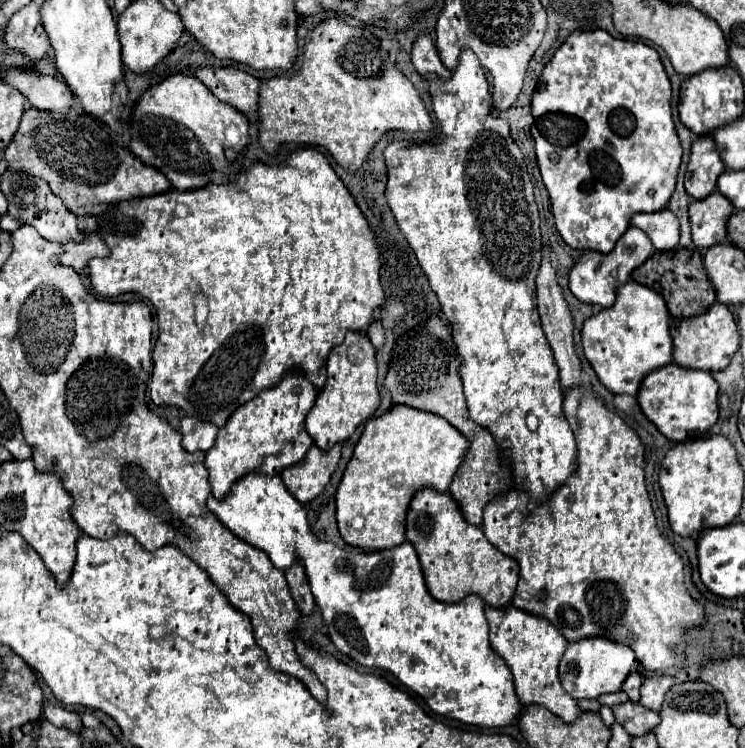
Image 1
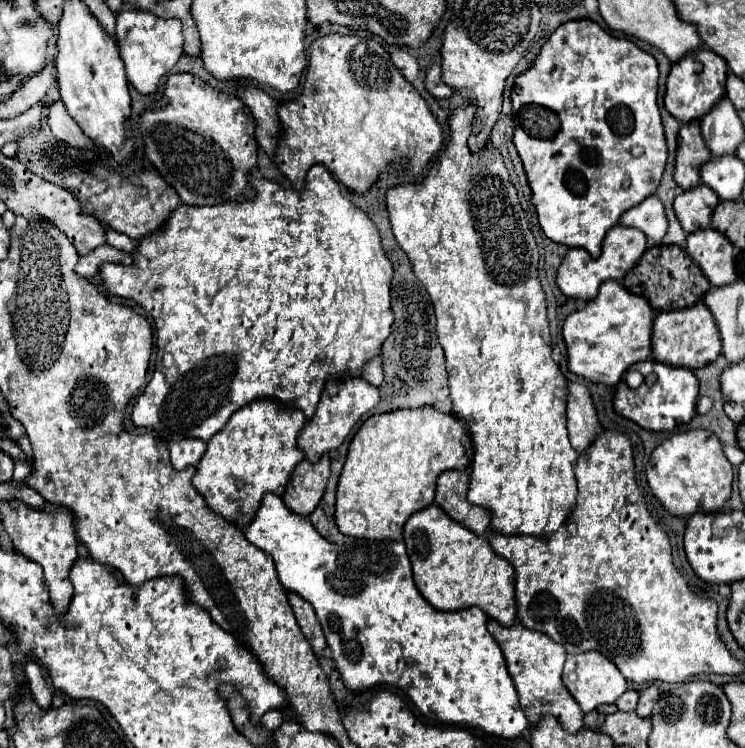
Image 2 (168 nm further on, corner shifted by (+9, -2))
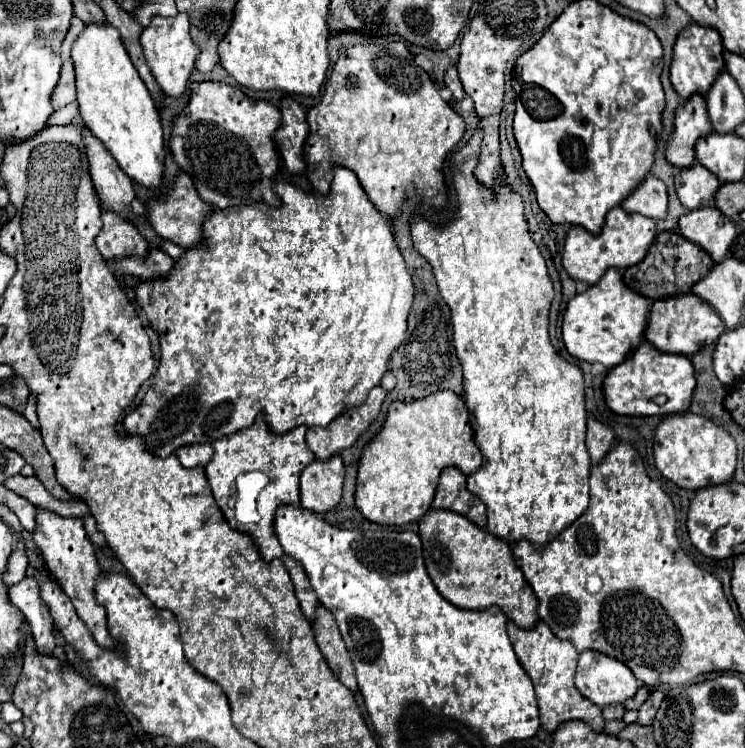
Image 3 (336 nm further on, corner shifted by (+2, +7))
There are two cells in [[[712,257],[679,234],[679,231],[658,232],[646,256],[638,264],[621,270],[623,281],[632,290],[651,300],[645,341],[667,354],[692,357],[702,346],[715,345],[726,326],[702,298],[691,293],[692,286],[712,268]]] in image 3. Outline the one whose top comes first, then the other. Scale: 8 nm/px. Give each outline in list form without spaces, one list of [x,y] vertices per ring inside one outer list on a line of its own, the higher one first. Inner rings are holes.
[[[663,231],[657,233],[643,260],[621,270],[621,275],[627,286],[653,302],[668,296],[691,293],[692,286],[706,276],[713,264],[712,257],[701,246],[684,238],[679,231]]]
[[[685,293],[661,298],[651,303],[644,338],[657,350],[667,354],[692,357],[702,346],[715,345],[724,330],[726,326],[723,320],[710,305],[696,294]]]

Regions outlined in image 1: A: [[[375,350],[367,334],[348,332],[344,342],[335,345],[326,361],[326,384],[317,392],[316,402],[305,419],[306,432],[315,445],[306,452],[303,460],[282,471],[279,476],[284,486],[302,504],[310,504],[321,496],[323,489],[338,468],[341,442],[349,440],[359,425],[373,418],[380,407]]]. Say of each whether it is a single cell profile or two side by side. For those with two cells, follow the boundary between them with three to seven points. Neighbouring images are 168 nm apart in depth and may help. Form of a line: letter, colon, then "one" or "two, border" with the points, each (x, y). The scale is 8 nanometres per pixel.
A: two, border (340, 444), (335, 443), (326, 451), (315, 445)

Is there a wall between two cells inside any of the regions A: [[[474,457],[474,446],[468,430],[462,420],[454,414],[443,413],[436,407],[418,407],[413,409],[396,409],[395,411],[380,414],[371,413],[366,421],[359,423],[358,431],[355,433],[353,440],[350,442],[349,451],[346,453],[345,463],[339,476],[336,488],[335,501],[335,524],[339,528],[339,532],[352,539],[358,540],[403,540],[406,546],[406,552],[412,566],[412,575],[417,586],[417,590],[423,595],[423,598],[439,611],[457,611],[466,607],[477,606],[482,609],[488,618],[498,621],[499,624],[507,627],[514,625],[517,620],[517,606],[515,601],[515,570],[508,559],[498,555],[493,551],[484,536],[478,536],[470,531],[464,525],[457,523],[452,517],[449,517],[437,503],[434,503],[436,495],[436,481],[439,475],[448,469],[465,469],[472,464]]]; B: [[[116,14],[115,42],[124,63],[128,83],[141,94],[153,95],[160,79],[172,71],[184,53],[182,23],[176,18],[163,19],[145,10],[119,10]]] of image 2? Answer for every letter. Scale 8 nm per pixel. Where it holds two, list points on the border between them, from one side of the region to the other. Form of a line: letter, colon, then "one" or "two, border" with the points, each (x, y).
A: two, border (433, 502), (415, 510), (406, 519), (402, 526), (402, 539)
B: one

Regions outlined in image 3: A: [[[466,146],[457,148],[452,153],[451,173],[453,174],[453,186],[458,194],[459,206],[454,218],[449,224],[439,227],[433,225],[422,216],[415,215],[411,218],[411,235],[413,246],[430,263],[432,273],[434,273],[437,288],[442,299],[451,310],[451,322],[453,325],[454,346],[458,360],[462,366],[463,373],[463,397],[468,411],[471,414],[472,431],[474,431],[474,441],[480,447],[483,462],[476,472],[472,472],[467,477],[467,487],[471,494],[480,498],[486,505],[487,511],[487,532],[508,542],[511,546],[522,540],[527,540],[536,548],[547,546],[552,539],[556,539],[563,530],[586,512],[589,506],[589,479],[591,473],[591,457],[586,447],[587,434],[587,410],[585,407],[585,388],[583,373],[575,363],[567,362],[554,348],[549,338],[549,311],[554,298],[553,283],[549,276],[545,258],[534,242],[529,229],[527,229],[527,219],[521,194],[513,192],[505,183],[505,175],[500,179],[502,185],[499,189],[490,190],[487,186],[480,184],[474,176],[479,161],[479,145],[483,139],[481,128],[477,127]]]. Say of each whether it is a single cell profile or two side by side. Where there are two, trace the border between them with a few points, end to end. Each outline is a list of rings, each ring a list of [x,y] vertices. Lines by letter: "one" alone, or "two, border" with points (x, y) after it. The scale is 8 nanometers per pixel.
A: one

